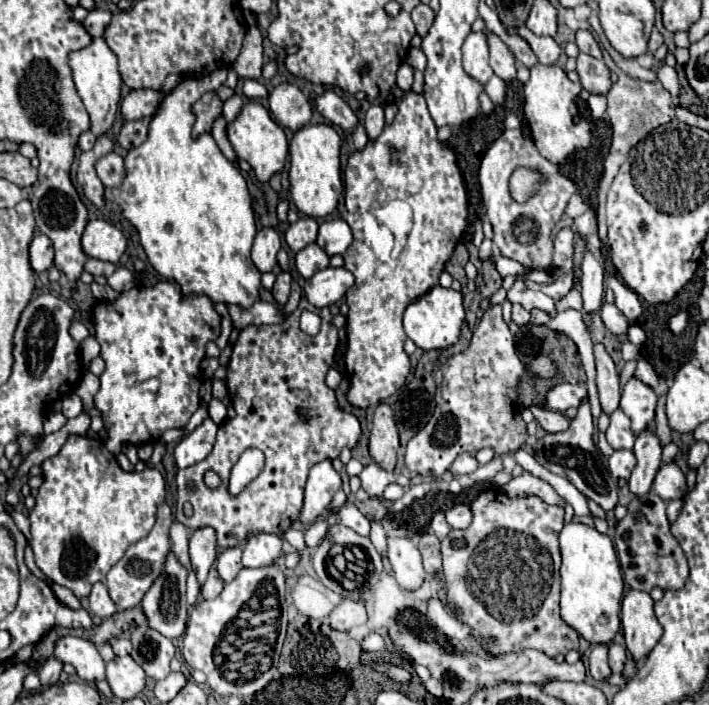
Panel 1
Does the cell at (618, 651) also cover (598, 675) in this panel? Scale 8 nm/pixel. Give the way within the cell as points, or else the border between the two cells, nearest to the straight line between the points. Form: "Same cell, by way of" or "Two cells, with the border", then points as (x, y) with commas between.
Two cells, with the border (610, 644), (608, 662), (612, 674)

